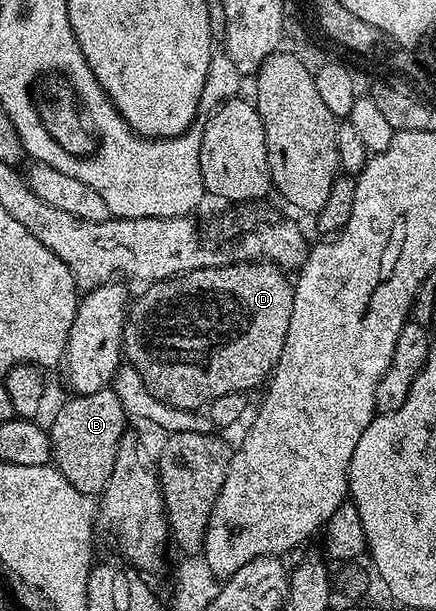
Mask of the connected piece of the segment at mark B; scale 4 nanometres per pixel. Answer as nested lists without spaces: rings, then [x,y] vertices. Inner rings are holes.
[[[109,387],[91,395],[73,395],[70,398],[54,415],[53,422],[47,425],[49,441],[53,444],[52,464],[78,493],[97,495],[111,479],[119,439],[127,432],[127,416],[123,403]]]

